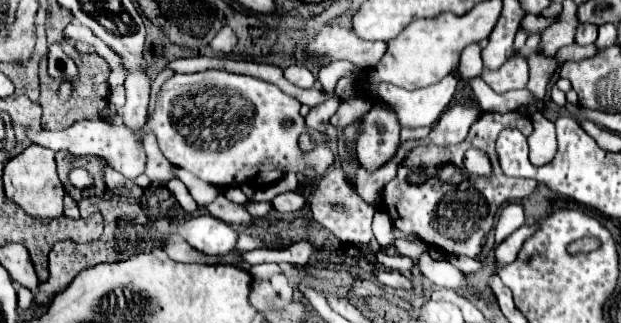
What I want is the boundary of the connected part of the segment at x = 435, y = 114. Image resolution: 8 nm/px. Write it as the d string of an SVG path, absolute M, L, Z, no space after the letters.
M454 68L442 82L418 90L404 90L380 82L376 86L376 96L398 112L402 126L432 126L452 102L458 80L460 72Z

